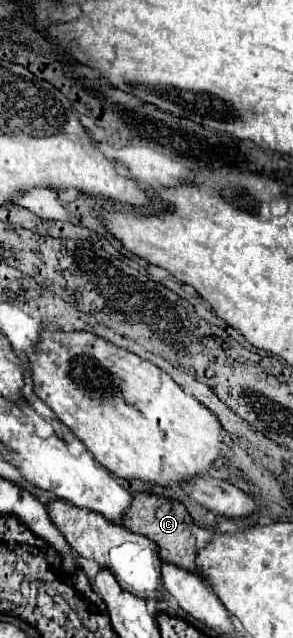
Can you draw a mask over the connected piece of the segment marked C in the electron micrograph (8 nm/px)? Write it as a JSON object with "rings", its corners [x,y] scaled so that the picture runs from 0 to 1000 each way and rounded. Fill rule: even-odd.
{"rings":[[[464,771],[464,774],[451,774],[451,790],[423,812],[430,812],[430,815],[416,815],[423,828],[437,828],[457,837],[485,837],[485,840],[512,843],[539,856],[546,875],[560,875],[567,881],[608,884],[648,897],[676,897],[676,890],[662,884],[669,862],[676,862],[669,843],[648,837],[655,812],[608,784],[553,781],[553,777],[505,774],[505,771]]]}

